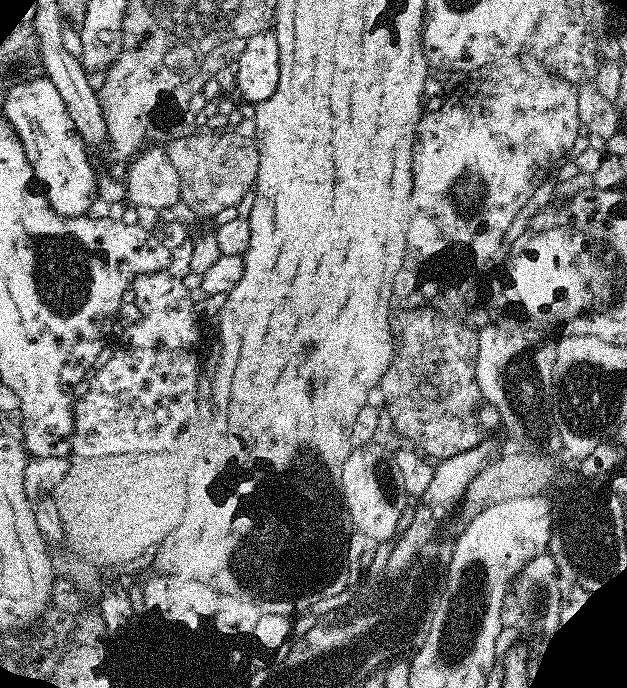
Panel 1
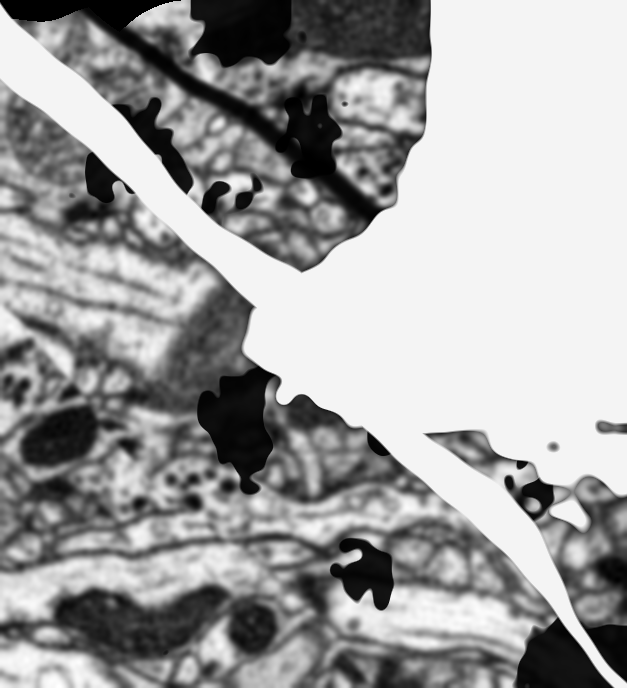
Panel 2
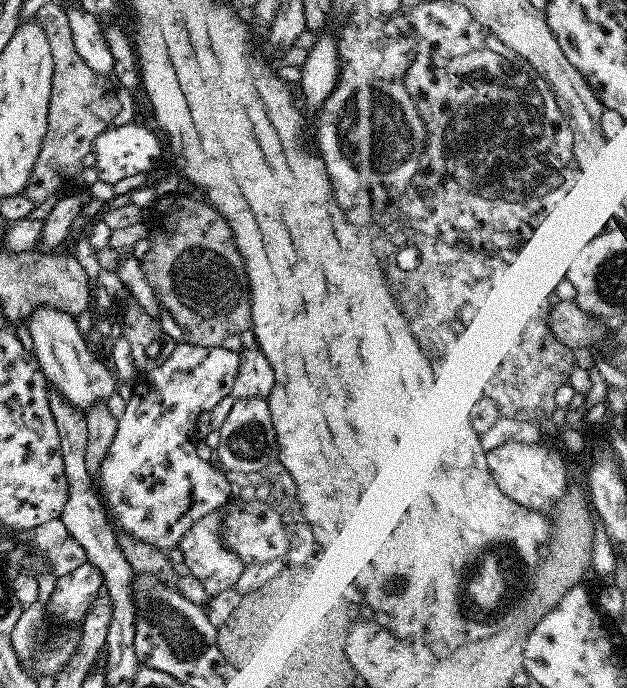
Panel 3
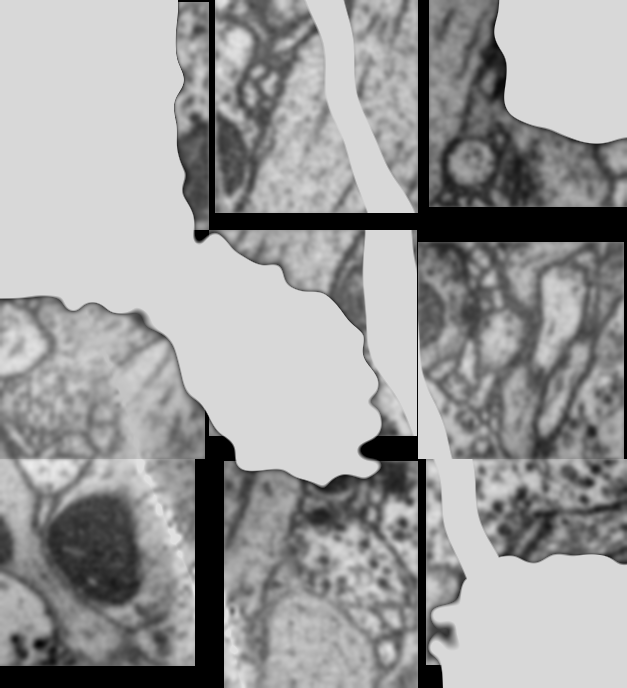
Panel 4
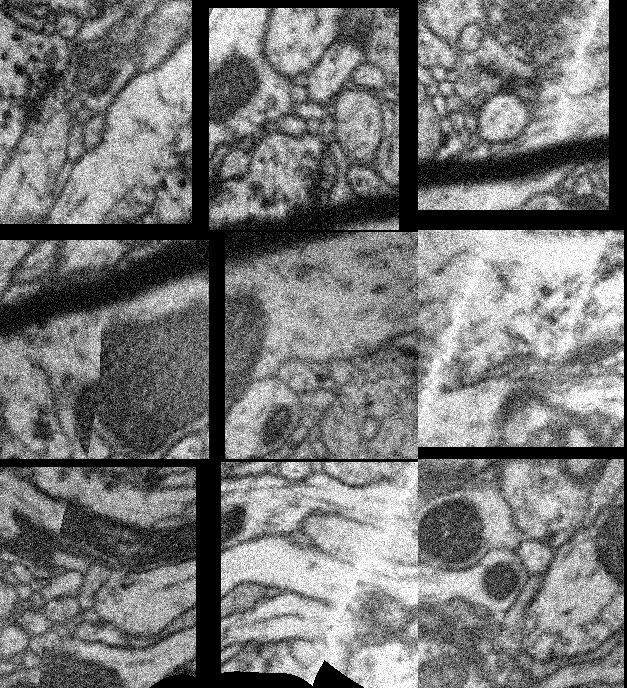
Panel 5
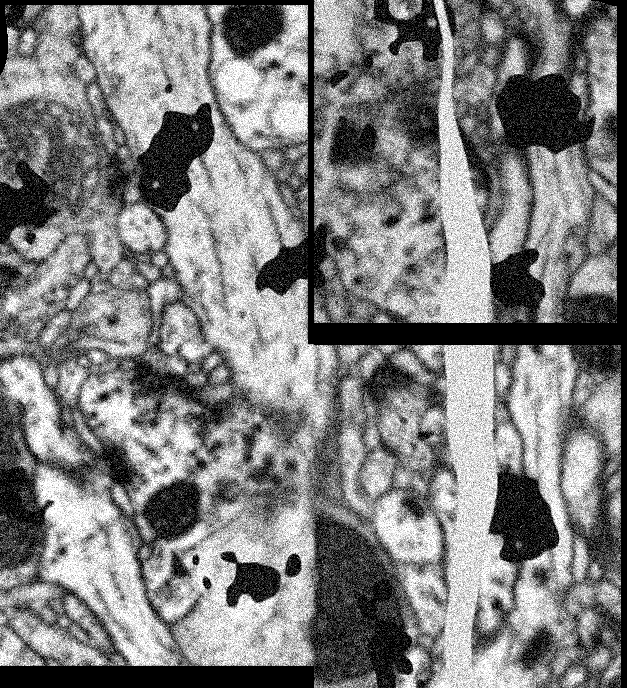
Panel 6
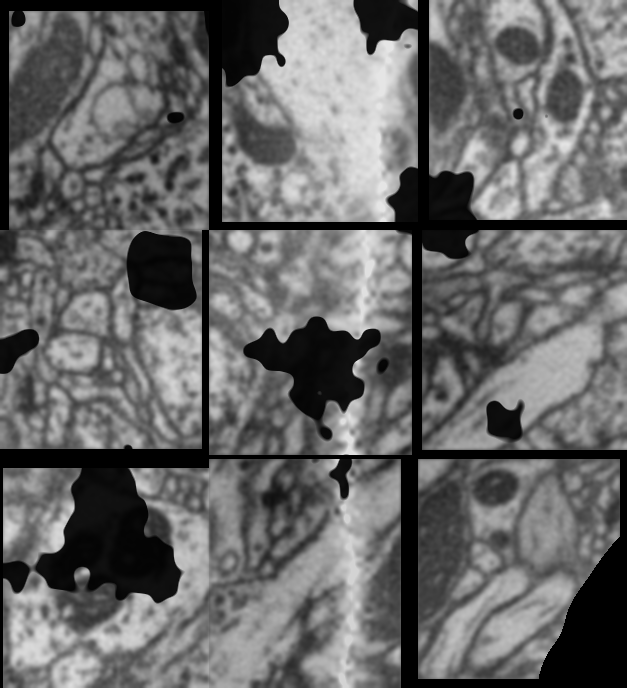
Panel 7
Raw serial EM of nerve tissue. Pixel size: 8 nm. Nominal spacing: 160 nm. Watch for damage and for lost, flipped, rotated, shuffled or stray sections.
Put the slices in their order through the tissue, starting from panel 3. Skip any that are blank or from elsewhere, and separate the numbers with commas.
3, 4, 1, 5, 6, 2, 7

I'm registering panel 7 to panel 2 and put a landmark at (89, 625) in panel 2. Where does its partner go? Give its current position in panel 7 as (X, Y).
(395, 628)

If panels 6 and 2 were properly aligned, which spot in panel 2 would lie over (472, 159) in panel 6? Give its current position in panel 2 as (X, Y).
(83, 517)

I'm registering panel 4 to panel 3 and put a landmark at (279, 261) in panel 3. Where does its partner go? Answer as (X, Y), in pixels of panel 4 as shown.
(300, 274)

